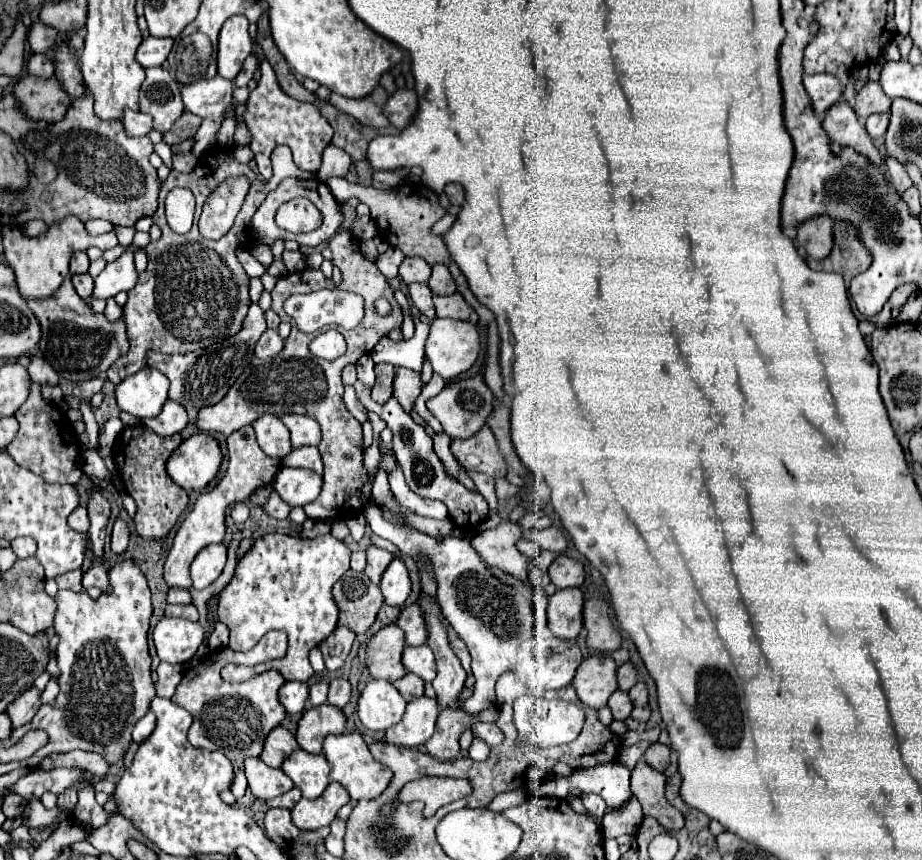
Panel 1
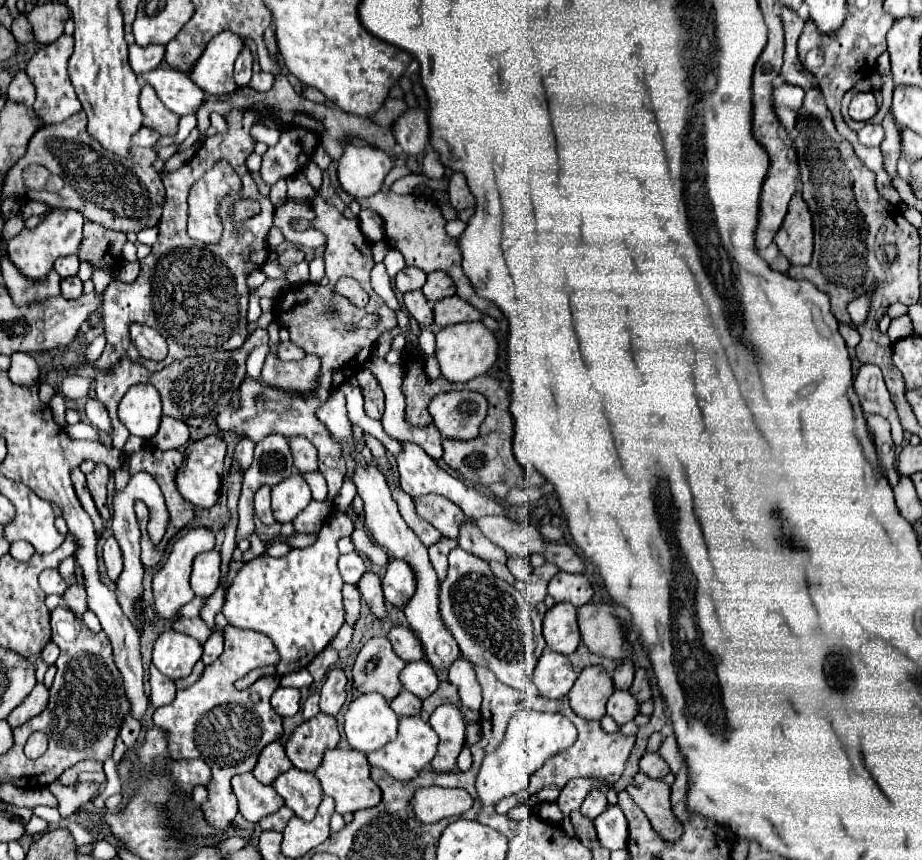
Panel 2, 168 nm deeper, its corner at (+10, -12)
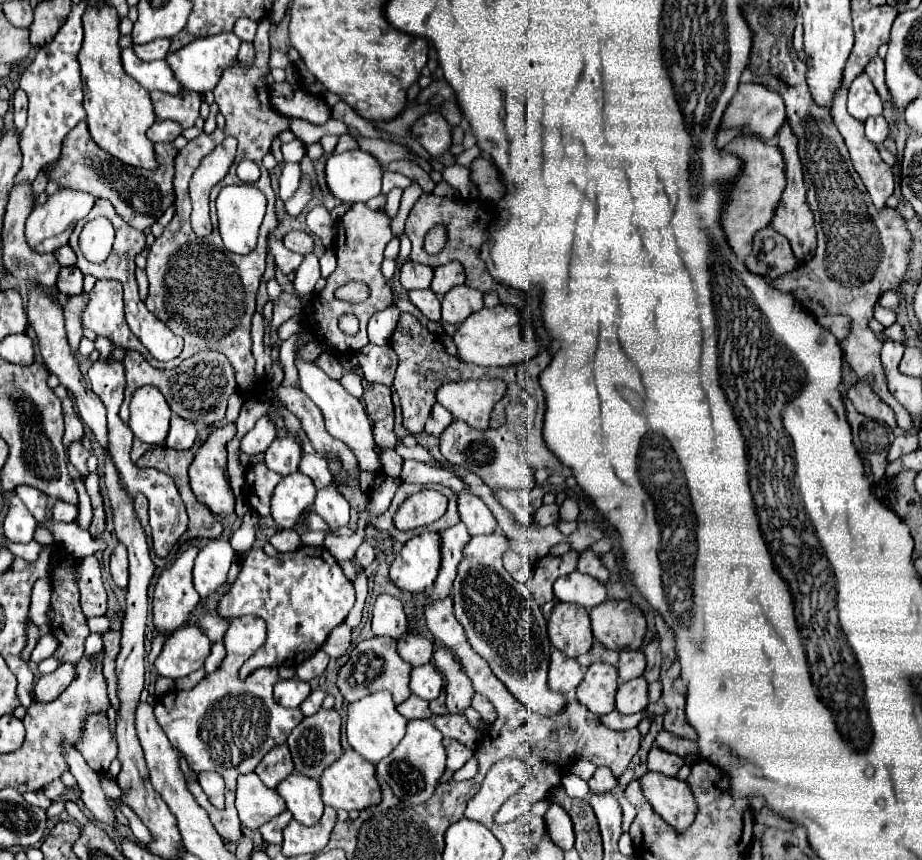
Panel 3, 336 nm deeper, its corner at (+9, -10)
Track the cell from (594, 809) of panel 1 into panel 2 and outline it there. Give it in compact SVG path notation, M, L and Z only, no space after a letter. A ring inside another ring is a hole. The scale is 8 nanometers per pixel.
M597 787L591 789L591 793L585 797L583 805L581 805L581 813L589 819L595 819L599 817L603 811L605 811L605 805L607 805L607 797L603 791L599 791Z

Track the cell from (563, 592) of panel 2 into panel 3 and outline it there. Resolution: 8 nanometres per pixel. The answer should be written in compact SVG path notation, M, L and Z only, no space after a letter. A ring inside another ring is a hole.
M574 571L556 579L554 597L558 601L568 601L584 609L592 609L594 605L600 605L606 599L606 587L598 579Z

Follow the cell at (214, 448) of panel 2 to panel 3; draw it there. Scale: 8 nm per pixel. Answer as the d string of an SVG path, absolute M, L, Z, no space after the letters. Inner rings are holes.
M228 423L224 427L218 427L210 433L210 437L200 445L200 449L196 451L196 457L188 469L188 477L190 477L190 487L192 493L196 495L196 499L200 503L204 503L214 515L230 515L234 511L234 493L230 489L228 477L226 477L226 445L234 439L236 433L236 425ZM224 467L224 471L222 471Z

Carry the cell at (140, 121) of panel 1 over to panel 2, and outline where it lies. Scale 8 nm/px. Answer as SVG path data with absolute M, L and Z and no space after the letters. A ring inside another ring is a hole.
M141 127L137 131L137 135L133 137L133 145L139 145L139 147L155 147L157 141L159 141L159 133L149 129L149 127Z

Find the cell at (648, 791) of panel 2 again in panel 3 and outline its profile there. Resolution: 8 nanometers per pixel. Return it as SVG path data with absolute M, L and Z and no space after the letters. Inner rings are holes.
M646 773L640 787L652 809L676 831L686 831L692 825L696 803L686 781L666 777L662 773Z

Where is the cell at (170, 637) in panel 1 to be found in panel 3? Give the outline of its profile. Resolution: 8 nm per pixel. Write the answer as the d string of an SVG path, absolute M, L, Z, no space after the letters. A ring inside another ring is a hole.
M194 625L176 629L156 659L156 671L168 679L180 679L200 669L210 653L210 639Z

